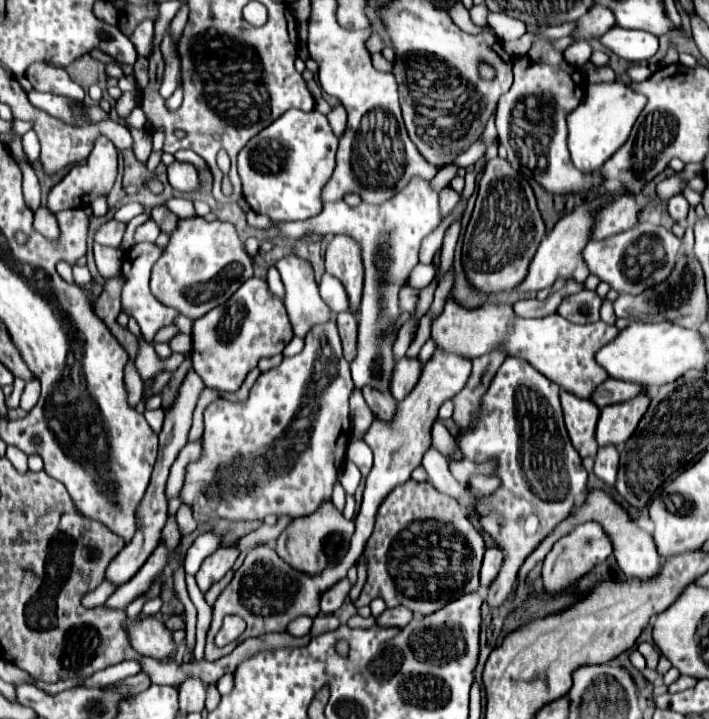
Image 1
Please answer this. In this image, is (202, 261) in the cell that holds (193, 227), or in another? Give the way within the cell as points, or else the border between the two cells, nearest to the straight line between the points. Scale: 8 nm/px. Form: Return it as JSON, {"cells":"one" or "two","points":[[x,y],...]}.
{"cells":"one","points":[[199,244]]}

